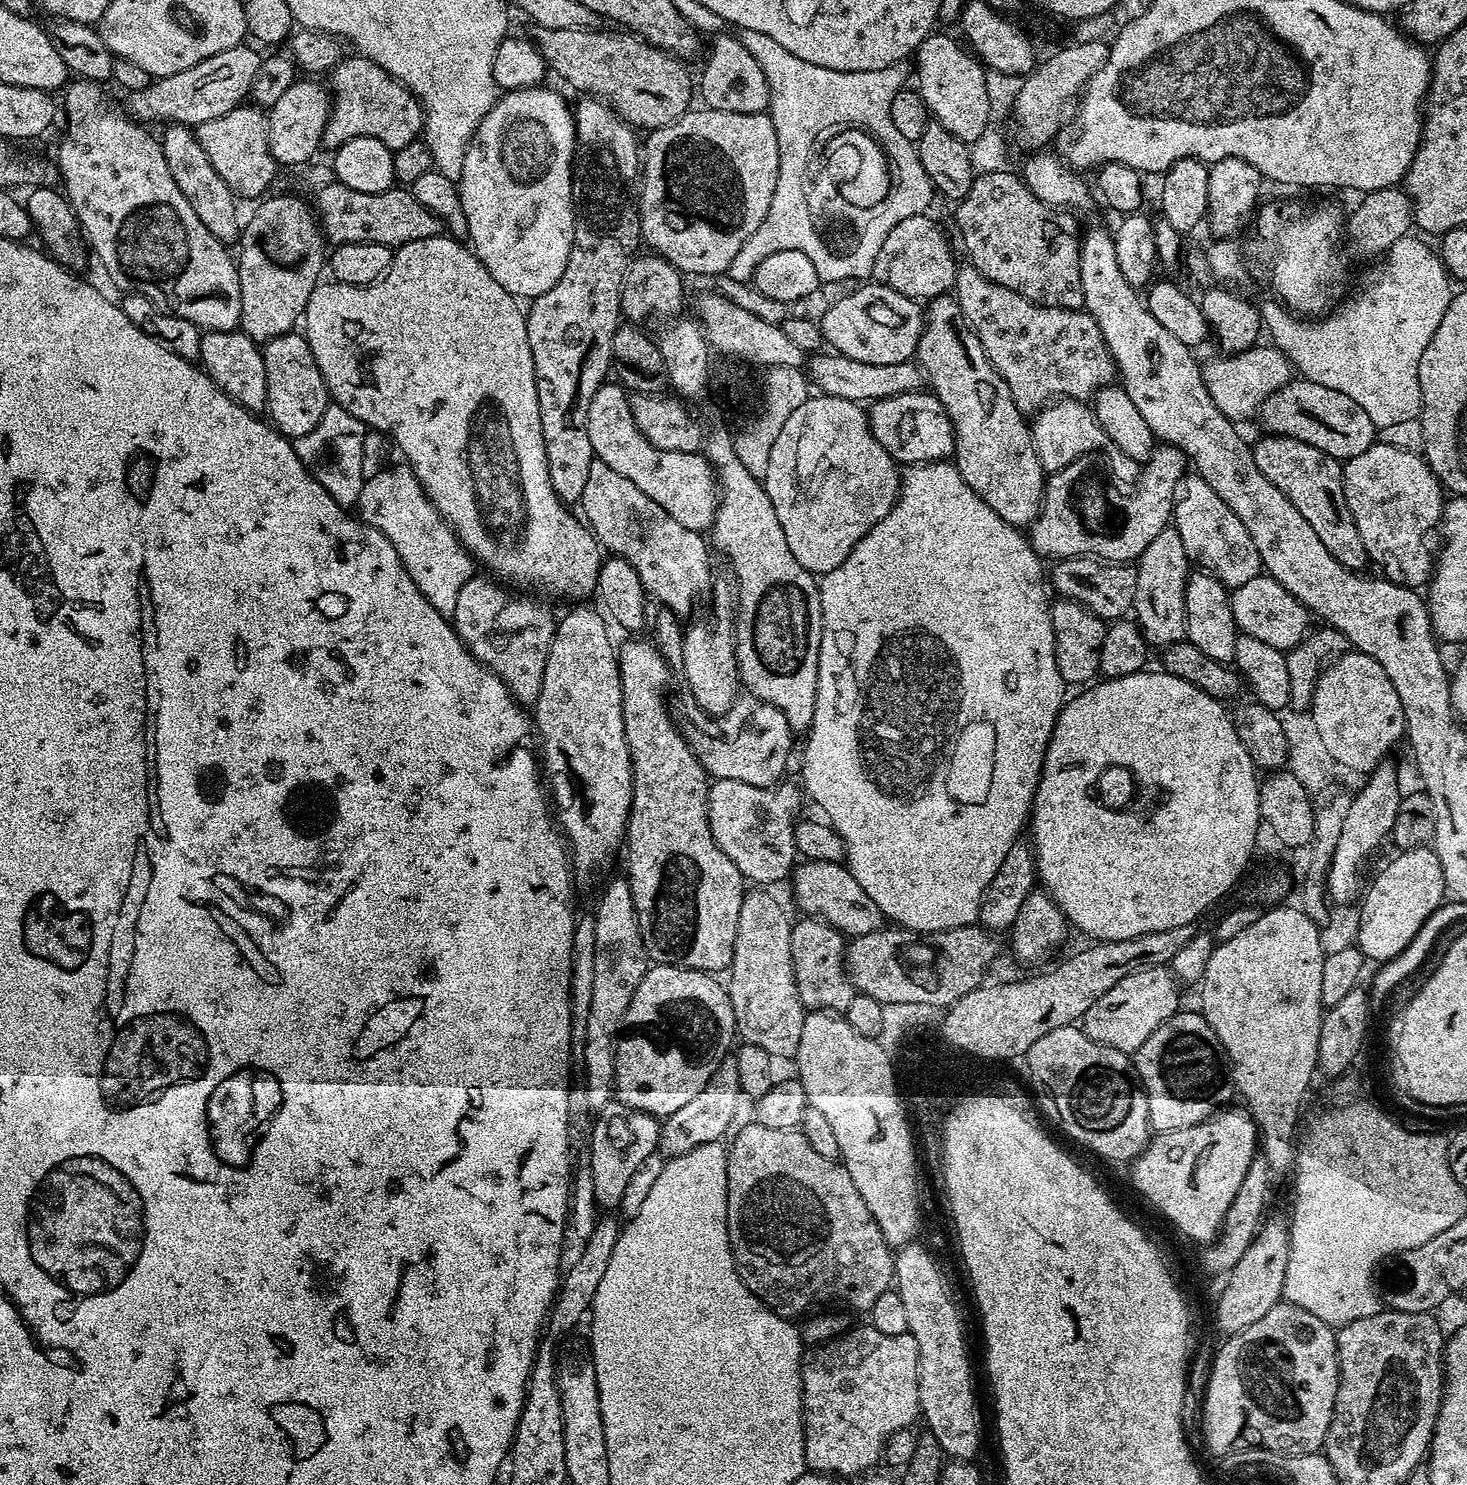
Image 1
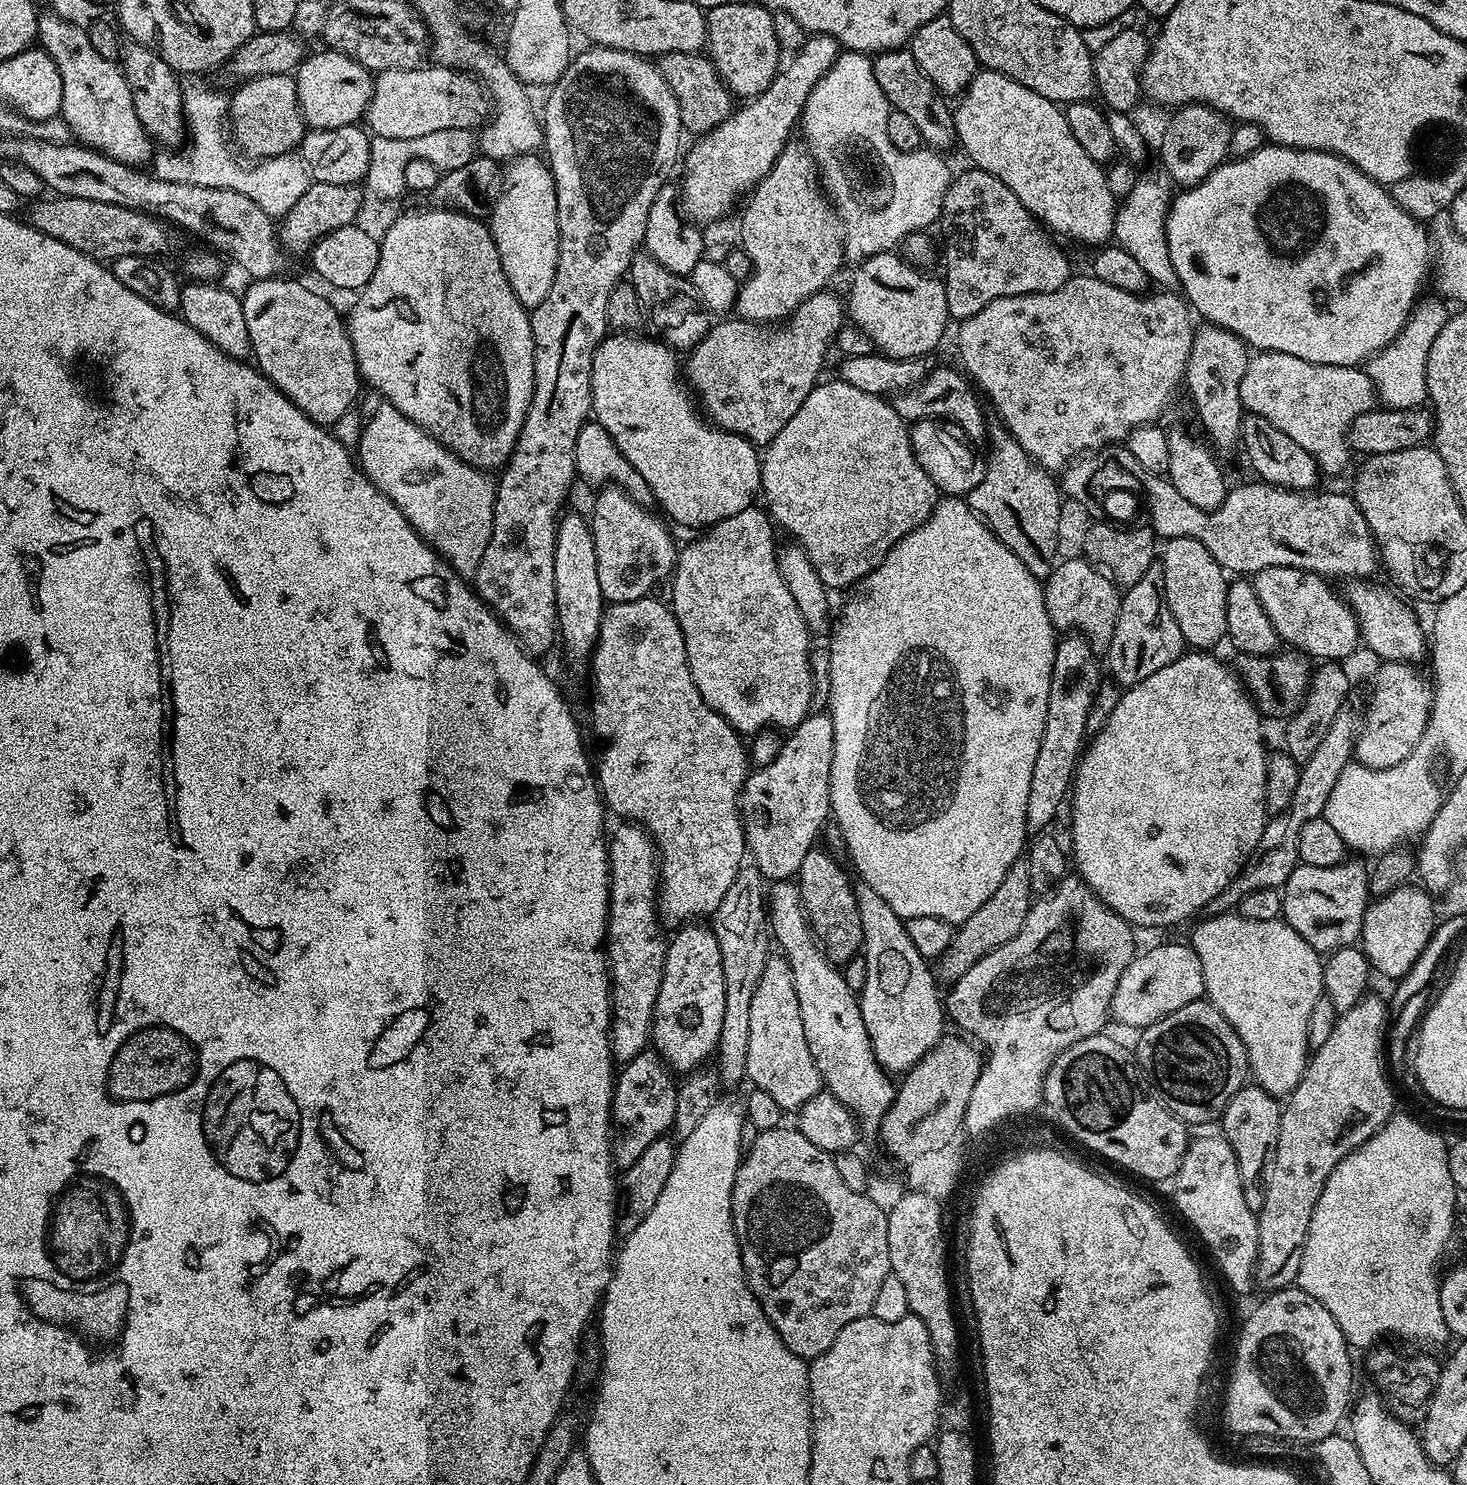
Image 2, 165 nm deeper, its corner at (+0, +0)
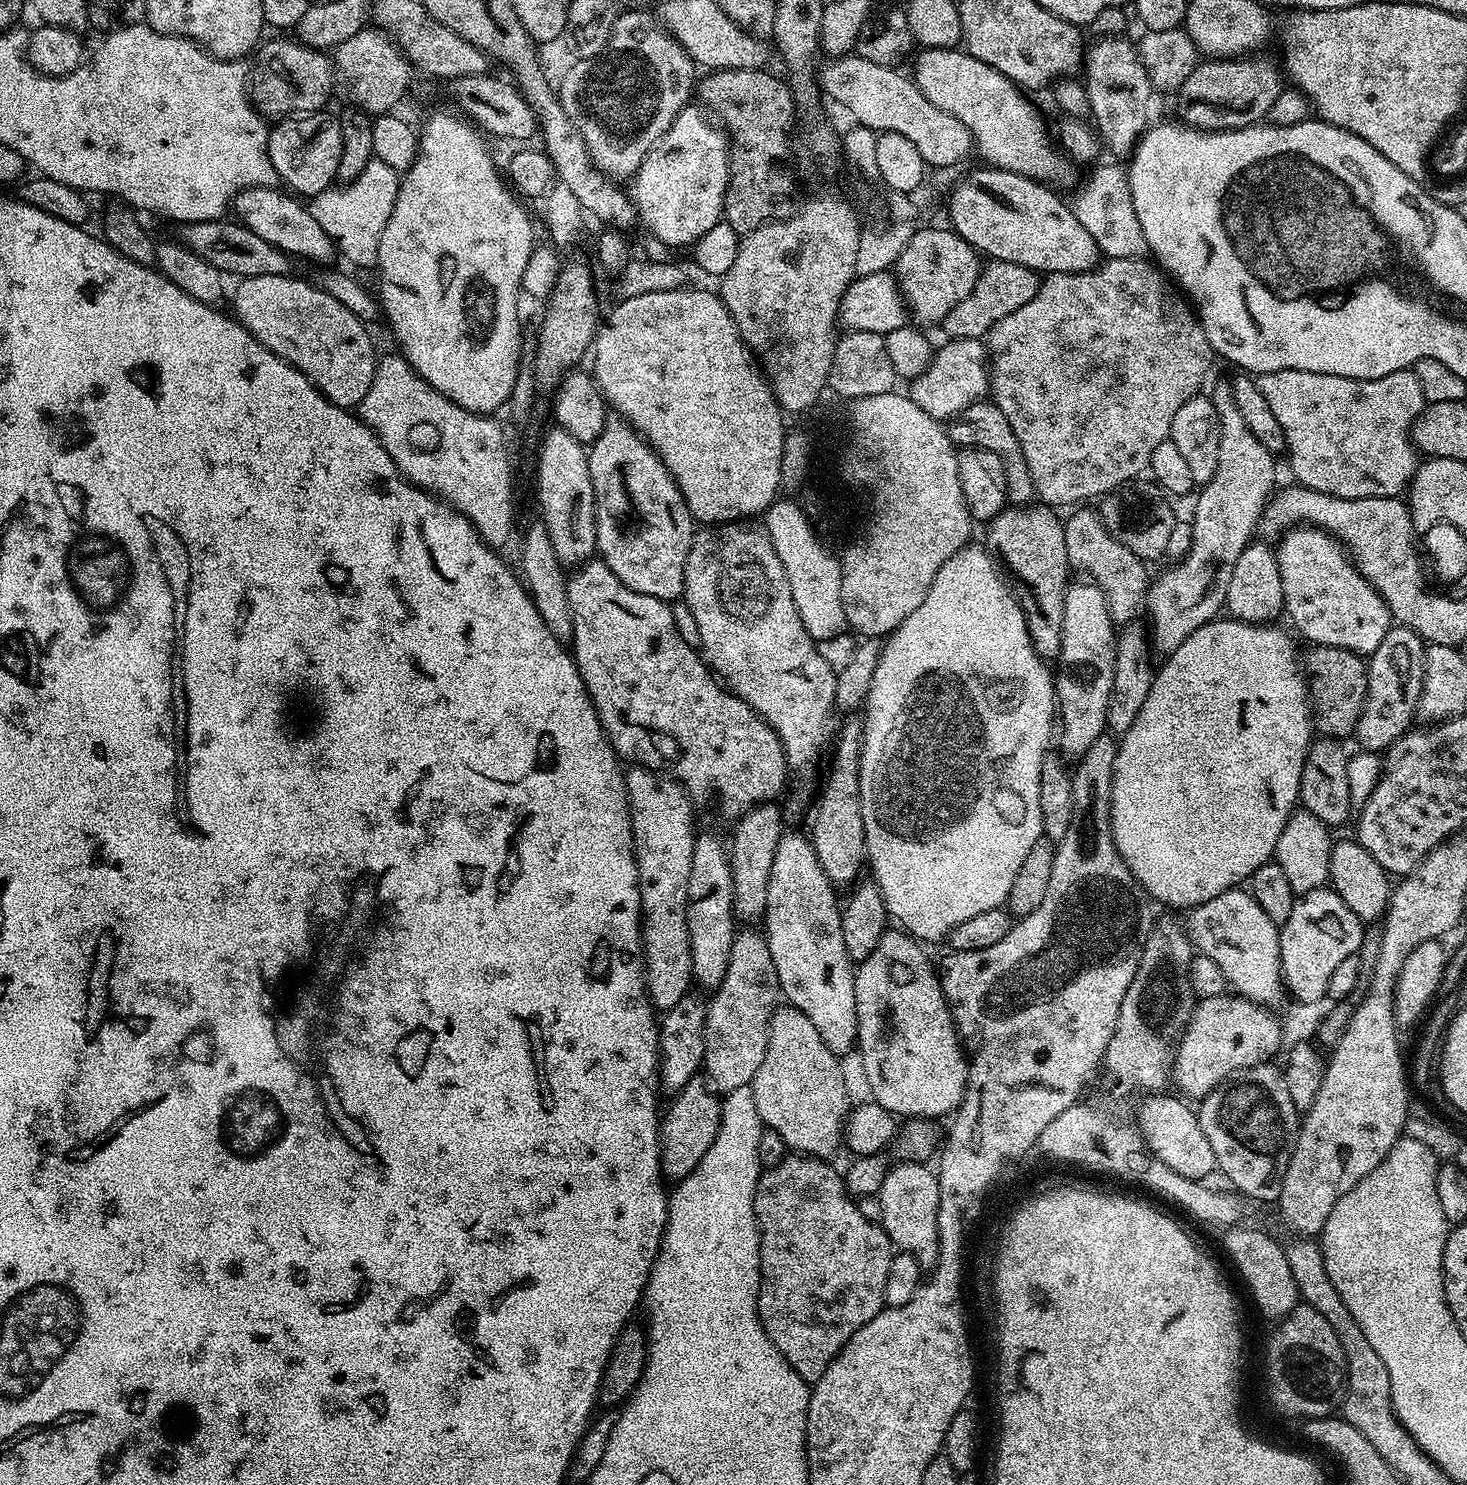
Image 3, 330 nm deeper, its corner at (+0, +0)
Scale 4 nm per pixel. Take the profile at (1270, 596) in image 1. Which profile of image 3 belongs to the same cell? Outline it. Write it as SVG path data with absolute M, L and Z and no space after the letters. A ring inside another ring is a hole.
M1297 526L1288 529L1279 537L1276 557L1278 574L1282 574L1284 612L1292 619L1293 626L1309 640L1309 645L1338 646L1361 654L1371 654L1378 650L1378 642L1386 638L1394 621L1378 590L1374 590L1374 586L1370 586L1370 582L1362 578L1362 574L1352 563L1352 557L1339 540L1335 540L1320 528Z

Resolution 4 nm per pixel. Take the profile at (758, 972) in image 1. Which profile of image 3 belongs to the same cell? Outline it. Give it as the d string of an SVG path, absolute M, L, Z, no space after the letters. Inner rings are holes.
M791 1006L777 1007L770 1018L766 1058L758 1066L758 1074L750 1085L754 1094L754 1106L758 1106L760 1122L764 1128L772 1128L782 1136L788 1150L796 1154L817 1158L832 1158L836 1147L841 1147L842 1133L850 1111L848 1104L848 1084L844 1081L844 1072L840 1069L837 1053L832 1052L818 1038L818 1030L810 1023L810 1018Z

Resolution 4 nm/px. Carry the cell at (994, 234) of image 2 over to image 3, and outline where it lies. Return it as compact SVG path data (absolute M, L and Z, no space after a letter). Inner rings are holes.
M989 259L980 269L980 277L974 290L970 290L970 294L966 294L966 298L962 298L962 302L958 302L958 306L954 306L950 314L946 314L942 325L942 331L945 332L943 335L954 340L979 340L987 337L990 329L998 322L1002 322L1006 314L1014 314L1018 306L1026 306L1026 302L1030 302L1030 298L1038 294L1040 281L1041 277L1032 268L1018 266L1005 260Z

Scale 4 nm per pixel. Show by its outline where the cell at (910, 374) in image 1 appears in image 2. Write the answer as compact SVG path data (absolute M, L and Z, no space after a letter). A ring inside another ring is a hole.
M933 367L921 384L915 384L905 392L895 393L890 403L892 409L906 422L918 420L951 422L969 441L977 442L976 440L982 439L983 436L985 439L990 432L990 423L988 424L987 418L984 417L985 405L972 380L959 367L956 368Z

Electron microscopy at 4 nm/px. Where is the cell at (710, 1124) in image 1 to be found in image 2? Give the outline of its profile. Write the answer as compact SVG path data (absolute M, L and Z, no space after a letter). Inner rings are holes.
M745 866L730 882L730 890L716 907L710 920L710 927L718 938L718 950L722 950L722 978L726 978L726 1014L722 1018L720 1035L720 1068L718 1075L725 1089L745 1083L746 1054L750 1050L750 1001L770 955L770 929L766 907L766 878L755 866ZM765 884L765 888L764 888Z

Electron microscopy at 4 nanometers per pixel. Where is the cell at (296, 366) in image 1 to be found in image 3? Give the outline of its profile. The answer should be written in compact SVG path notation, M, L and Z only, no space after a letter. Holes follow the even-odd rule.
M295 275L245 276L236 288L235 319L262 346L292 364L331 404L355 409L374 382L378 351L372 345L365 321L359 320L342 302L330 298L315 283L295 280Z

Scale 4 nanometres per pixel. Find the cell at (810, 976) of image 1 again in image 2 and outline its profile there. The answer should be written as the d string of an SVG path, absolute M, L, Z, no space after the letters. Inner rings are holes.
M813 846L806 858L802 858L802 866L798 873L800 901L804 903L808 921L812 924L816 939L824 948L824 953L837 966L843 966L849 960L853 960L864 947L862 918L858 918L854 880L849 869L845 868L830 853L823 852L820 846Z

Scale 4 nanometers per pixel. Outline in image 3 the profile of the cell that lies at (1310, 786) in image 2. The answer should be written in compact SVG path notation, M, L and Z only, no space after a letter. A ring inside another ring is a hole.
M1393 626L1389 628L1386 638L1378 642L1378 650L1367 657L1368 693L1354 733L1355 739L1360 739L1359 747L1363 751L1379 753L1387 750L1399 736L1413 727L1412 716L1414 720L1424 685L1425 647L1426 641L1414 630Z

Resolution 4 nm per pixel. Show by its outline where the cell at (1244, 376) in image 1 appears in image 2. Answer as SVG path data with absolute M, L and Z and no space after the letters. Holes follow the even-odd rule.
M1257 351L1248 361L1240 397L1253 416L1266 418L1282 434L1294 438L1315 458L1325 477L1336 476L1348 464L1348 432L1358 414L1373 411L1377 394L1371 378L1358 366L1326 366L1294 358L1294 354Z

